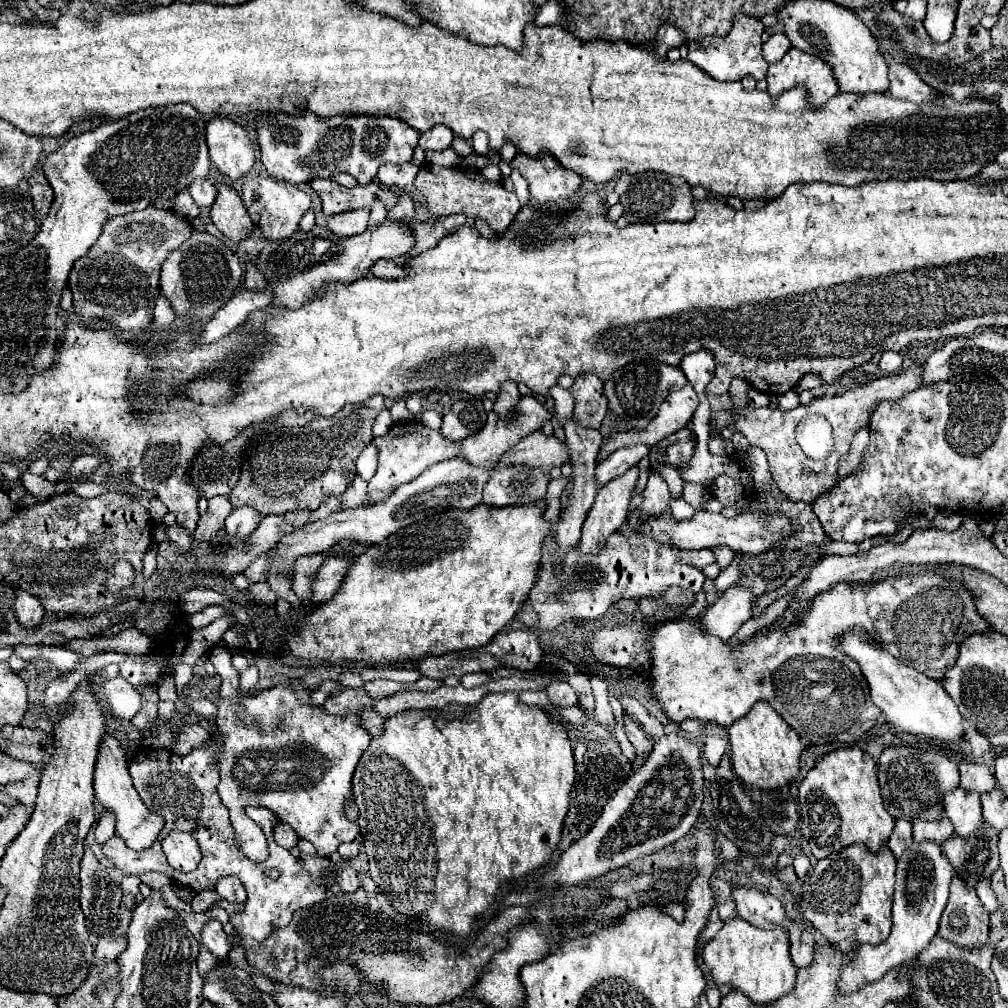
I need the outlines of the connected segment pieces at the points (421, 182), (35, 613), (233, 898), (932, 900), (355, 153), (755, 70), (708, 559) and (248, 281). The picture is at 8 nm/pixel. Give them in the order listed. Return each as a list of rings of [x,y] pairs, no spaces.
[[[424,164],[416,174],[414,182],[418,190],[416,202],[416,218],[426,222],[430,218],[438,218],[440,214],[454,214],[462,212],[472,218],[482,218],[494,232],[504,232],[514,216],[520,210],[520,202],[514,192],[508,192],[500,182],[486,180],[476,168],[470,166],[456,166],[456,168],[440,168],[434,164]]]
[[[14,588],[16,592],[16,616],[18,616],[18,622],[26,628],[36,628],[45,614],[44,606],[40,602],[38,596],[32,596],[28,592],[24,592],[22,588]]]
[[[220,878],[216,882],[216,892],[220,898],[230,902],[246,902],[246,890],[238,878]]]
[[[914,842],[900,858],[896,870],[896,888],[892,900],[892,932],[882,944],[860,944],[852,958],[840,968],[838,994],[858,992],[864,984],[880,980],[888,970],[914,960],[936,936],[938,922],[948,900],[948,886],[954,868],[948,864],[940,846],[932,842]]]
[[[264,114],[258,116],[258,122],[258,142],[264,168],[270,176],[290,184],[332,178],[336,172],[352,174],[358,182],[372,182],[380,166],[410,162],[420,136],[402,120],[376,116],[320,118],[306,114],[294,118],[288,114]]]
[[[736,14],[732,20],[732,30],[724,38],[702,38],[698,42],[688,42],[688,60],[702,72],[720,82],[738,82],[744,76],[752,76],[756,82],[766,78],[768,62],[762,56],[762,36],[764,24],[748,14]]]
[[[682,550],[680,552],[680,558],[690,564],[690,566],[696,566],[696,568],[702,568],[702,566],[708,566],[708,564],[714,564],[714,552],[712,550]]]
[[[252,264],[246,266],[246,276],[244,276],[244,286],[250,290],[264,290],[266,288],[266,280],[262,276],[262,272],[258,272]]]

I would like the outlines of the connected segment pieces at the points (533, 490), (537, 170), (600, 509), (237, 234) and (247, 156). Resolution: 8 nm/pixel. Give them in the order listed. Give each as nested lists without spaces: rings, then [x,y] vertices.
[[[522,464],[502,466],[483,488],[483,503],[493,507],[528,504],[546,496],[550,474],[542,468],[524,468]]]
[[[520,152],[512,160],[512,168],[528,180],[530,196],[538,204],[564,200],[580,190],[582,184],[582,178],[576,172],[562,168],[550,154],[542,154],[540,160],[532,160]]]
[[[638,466],[626,470],[620,478],[610,480],[598,490],[592,510],[582,526],[582,538],[578,542],[580,552],[596,554],[606,544],[608,536],[614,534],[626,520],[632,490],[638,480]]]
[[[224,182],[216,184],[216,200],[212,204],[210,218],[216,228],[234,242],[246,238],[254,228],[252,218],[248,216],[248,210],[244,208],[238,192]]]
[[[216,116],[206,124],[206,144],[214,166],[232,180],[244,176],[254,166],[254,146],[248,132],[230,118]]]

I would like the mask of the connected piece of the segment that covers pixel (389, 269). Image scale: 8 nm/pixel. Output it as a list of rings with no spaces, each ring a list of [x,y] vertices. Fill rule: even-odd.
[[[378,260],[370,270],[376,278],[388,278],[390,280],[390,278],[404,278],[408,268],[398,260]]]

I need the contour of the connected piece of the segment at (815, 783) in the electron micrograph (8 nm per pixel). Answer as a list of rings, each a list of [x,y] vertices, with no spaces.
[[[838,748],[816,762],[816,766],[808,772],[808,844],[814,858],[828,858],[830,852],[838,852],[850,844],[866,844],[870,852],[878,852],[886,846],[890,834],[894,830],[894,820],[886,812],[880,786],[876,778],[876,764],[870,754],[860,748]]]

